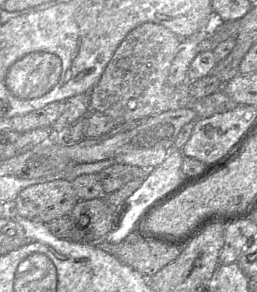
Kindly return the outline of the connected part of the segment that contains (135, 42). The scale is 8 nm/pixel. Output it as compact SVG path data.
M147 22L135 27L120 43L100 80L88 93L89 112L102 113L112 118L116 125L121 125L181 108L193 110L196 113L197 119L207 118L214 114L234 109L237 104L223 90L202 99L195 99L188 92L188 82L178 86L169 84L169 69L181 42L182 39L180 37L159 24Z

